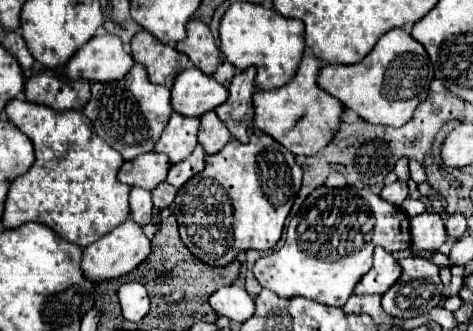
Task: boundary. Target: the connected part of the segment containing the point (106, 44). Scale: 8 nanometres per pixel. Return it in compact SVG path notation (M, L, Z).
M95 35L89 39L67 63L65 75L69 79L87 81L113 81L123 79L135 65L133 57L123 49L117 35Z

